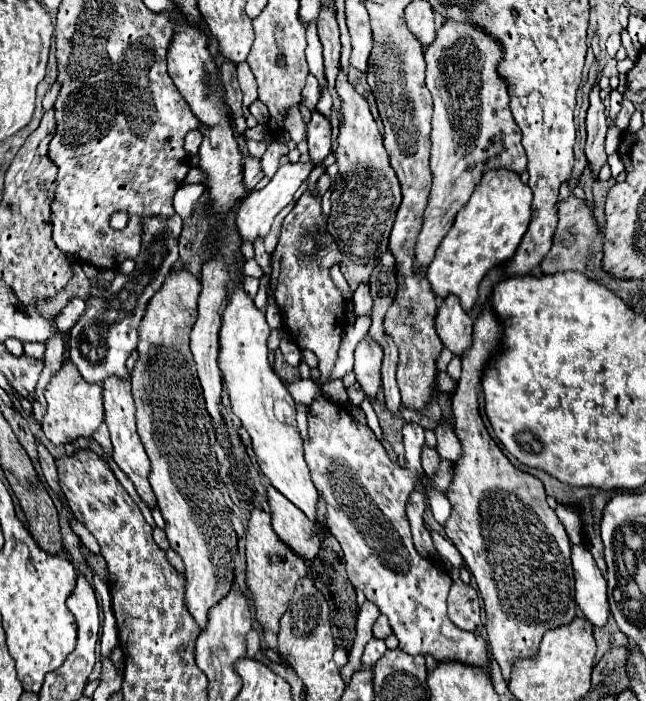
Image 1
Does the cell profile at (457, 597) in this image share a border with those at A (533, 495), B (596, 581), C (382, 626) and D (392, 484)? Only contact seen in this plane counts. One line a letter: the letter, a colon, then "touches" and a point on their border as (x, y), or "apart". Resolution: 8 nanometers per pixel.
A: touches (479, 596)
B: apart
C: apart
D: touches (451, 620)

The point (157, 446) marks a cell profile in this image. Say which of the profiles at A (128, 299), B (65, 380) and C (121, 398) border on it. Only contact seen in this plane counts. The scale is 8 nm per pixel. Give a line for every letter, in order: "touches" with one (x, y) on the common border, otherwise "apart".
A: touches (147, 306)
B: apart
C: touches (142, 444)

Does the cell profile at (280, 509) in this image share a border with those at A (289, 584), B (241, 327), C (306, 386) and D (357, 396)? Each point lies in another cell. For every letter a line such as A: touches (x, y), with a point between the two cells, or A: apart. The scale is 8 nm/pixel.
A: touches (283, 542)
B: touches (292, 503)
C: apart
D: apart

